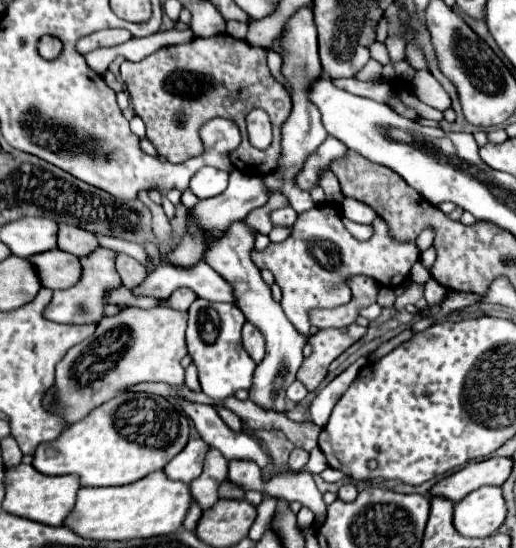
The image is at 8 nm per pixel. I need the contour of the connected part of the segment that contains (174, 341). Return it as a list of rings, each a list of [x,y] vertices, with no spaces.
[[[165,299],[151,309],[127,307],[115,317],[105,317],[97,325],[95,335],[71,347],[57,365],[55,383],[61,403],[57,413],[63,415],[69,425],[129,385],[143,381],[185,385],[185,369],[181,367],[181,359],[187,355],[185,327],[187,313],[169,307]]]

